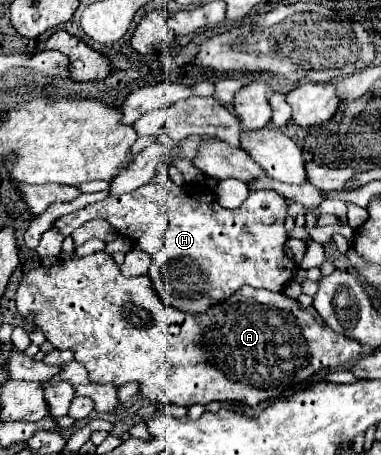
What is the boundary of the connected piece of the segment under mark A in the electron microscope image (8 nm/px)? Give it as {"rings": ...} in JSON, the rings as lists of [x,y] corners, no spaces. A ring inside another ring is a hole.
{"rings":[[[106,252],[70,258],[50,268],[30,270],[20,282],[16,308],[20,316],[28,312],[34,314],[36,330],[44,332],[54,348],[72,350],[74,360],[86,366],[92,382],[114,386],[136,382],[144,398],[186,408],[192,404],[208,404],[212,400],[230,400],[254,408],[264,400],[278,400],[300,390],[302,384],[322,370],[354,366],[364,350],[360,342],[330,330],[316,316],[312,306],[304,308],[284,292],[242,286],[236,294],[204,314],[172,310],[156,298],[156,290],[152,290],[148,276],[122,276],[118,264]]]}

